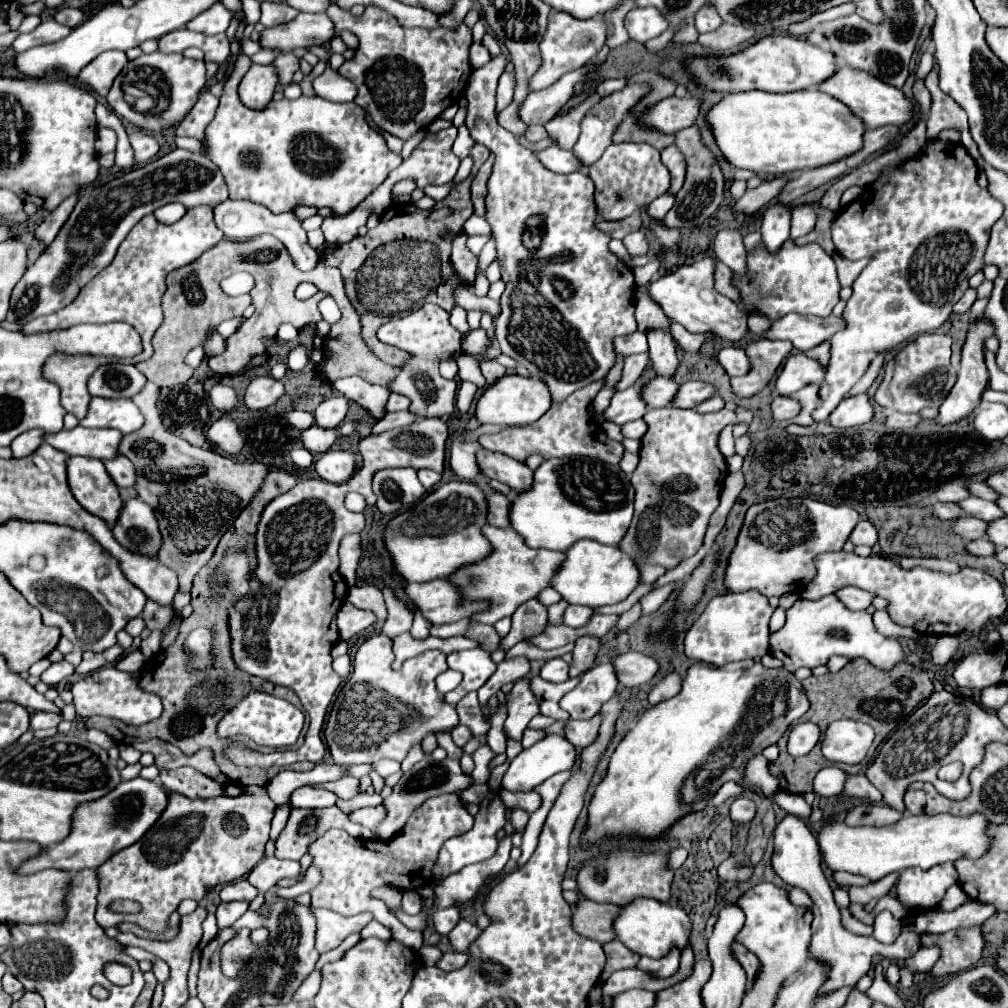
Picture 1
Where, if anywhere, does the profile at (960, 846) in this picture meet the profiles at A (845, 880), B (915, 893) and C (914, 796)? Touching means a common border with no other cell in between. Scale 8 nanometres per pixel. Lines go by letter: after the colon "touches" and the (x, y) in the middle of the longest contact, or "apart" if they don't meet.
A: touches (854, 873)
B: touches (926, 869)
C: touches (914, 814)

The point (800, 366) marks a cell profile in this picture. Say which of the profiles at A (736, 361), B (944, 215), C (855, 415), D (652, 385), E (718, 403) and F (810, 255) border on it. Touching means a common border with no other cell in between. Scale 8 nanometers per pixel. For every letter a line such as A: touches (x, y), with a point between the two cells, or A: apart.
A: apart
B: touches (824, 376)
C: apart
D: apart
E: apart
F: apart

